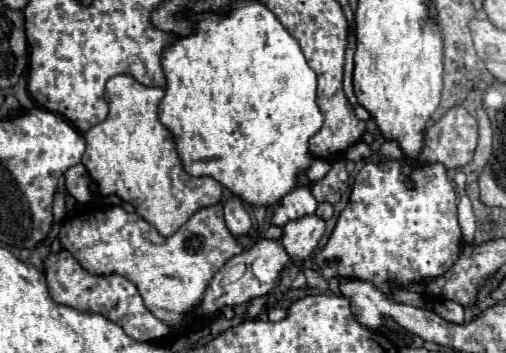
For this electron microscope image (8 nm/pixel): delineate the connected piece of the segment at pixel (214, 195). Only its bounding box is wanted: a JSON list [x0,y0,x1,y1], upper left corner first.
[83,74,223,238]

